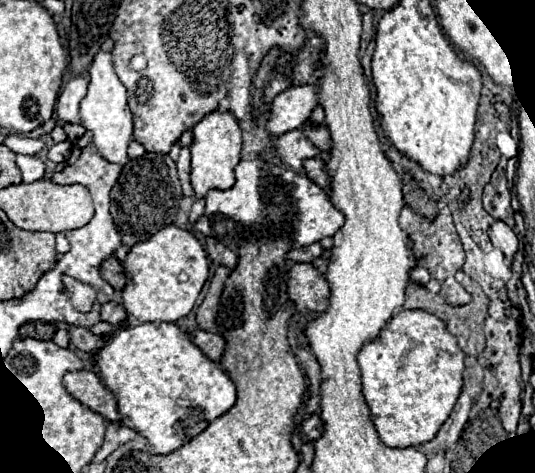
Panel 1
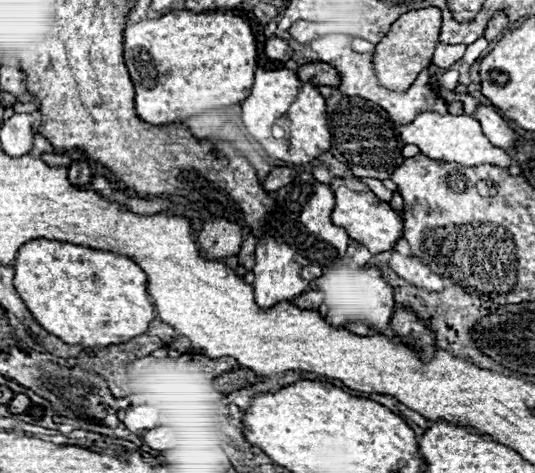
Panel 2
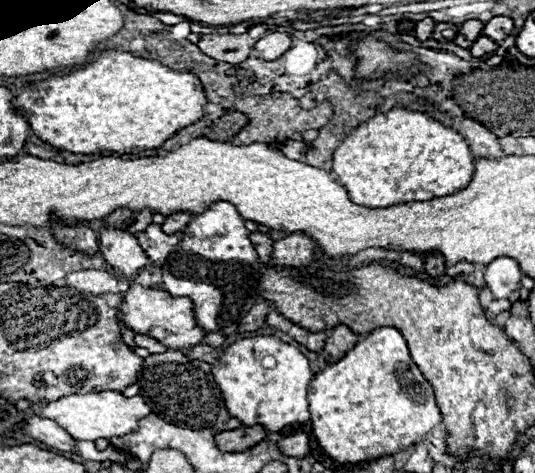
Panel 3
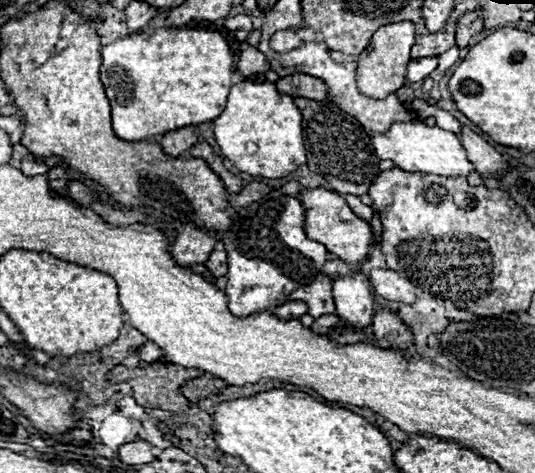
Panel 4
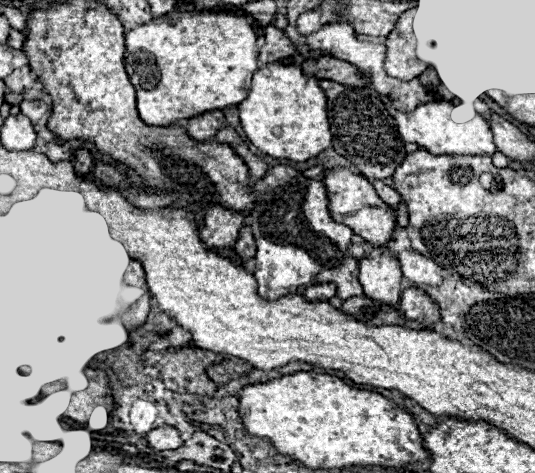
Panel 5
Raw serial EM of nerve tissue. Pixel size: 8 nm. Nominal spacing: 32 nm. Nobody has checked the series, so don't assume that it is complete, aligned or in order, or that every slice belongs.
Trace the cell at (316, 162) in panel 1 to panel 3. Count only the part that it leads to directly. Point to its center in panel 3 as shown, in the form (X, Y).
(177, 220)

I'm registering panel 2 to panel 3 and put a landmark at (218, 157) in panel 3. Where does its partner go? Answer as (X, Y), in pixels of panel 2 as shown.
(251, 350)

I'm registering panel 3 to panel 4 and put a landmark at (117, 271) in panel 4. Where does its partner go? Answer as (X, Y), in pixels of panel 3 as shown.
(355, 212)

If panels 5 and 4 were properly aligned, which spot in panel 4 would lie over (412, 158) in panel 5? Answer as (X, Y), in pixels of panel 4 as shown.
(386, 175)

